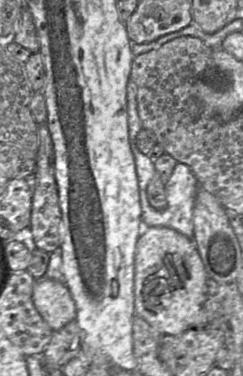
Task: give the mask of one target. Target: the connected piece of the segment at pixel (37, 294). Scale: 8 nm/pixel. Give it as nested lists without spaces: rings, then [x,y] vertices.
[[[46,277],[37,279],[32,298],[37,311],[53,332],[75,320],[75,302],[65,283]]]

